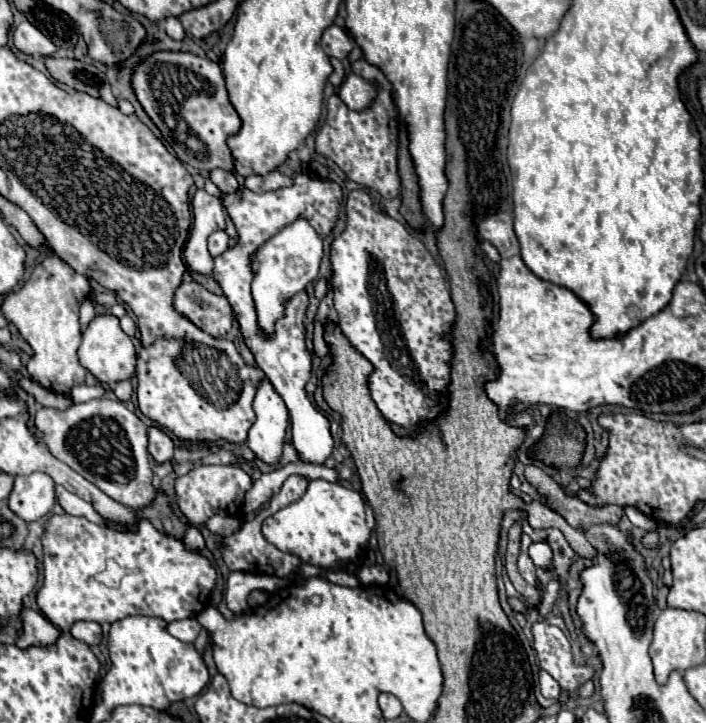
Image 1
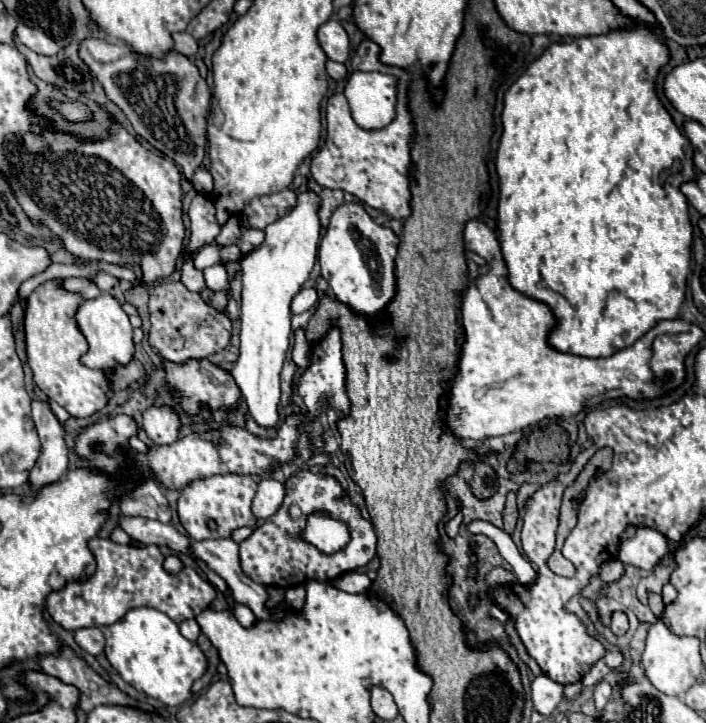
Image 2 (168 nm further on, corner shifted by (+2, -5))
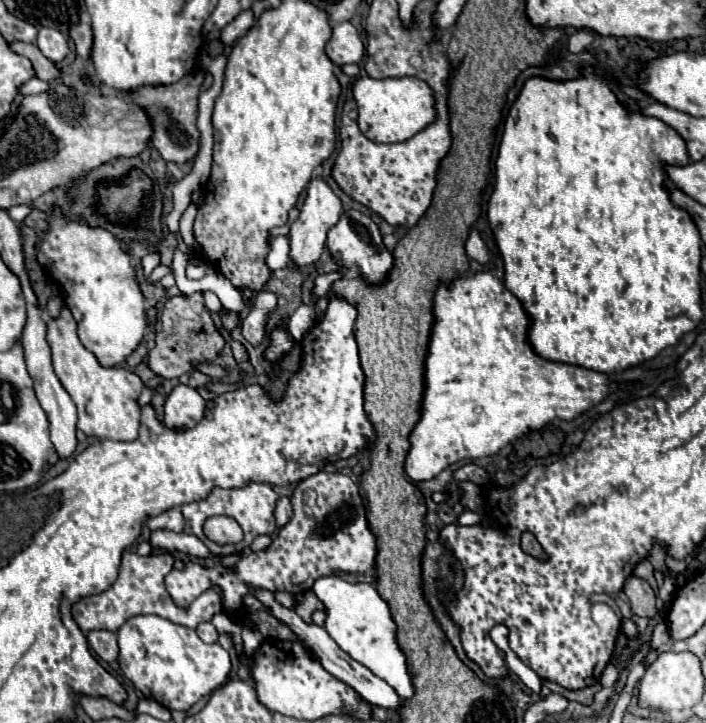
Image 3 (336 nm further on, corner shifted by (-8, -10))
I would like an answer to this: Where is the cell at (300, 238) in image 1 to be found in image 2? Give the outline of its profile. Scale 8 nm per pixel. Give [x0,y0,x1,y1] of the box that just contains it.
[230,192,320,428]

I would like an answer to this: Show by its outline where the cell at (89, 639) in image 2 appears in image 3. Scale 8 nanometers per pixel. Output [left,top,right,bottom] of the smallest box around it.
[88,631,118,663]

